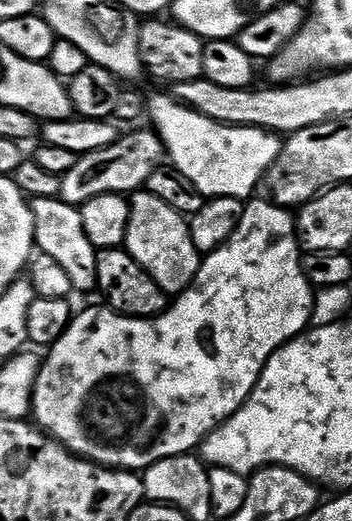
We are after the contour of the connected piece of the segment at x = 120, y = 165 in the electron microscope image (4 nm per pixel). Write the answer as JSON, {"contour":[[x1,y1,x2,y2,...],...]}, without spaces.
{"contour":[[133,130,130,134,122,133,115,144,107,148,99,148,99,152,82,154,78,157,75,168,71,172,60,175,62,202,78,208,85,205,87,200,104,194,132,195,146,185,151,176,166,161,165,145,156,130]]}

